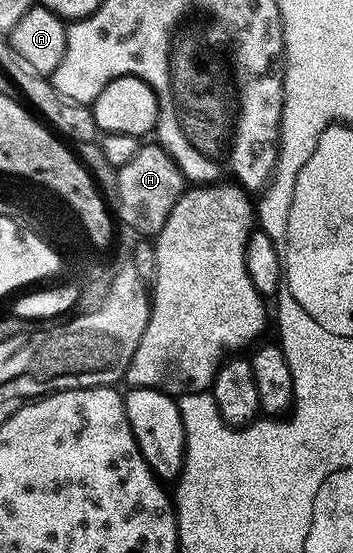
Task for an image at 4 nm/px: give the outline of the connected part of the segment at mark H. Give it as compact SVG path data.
M143 145L142 150L136 154L135 159L129 164L124 164L117 171L118 174L118 210L116 206L116 218L119 223L122 222L130 230L135 230L143 239L154 240L161 234L163 228L168 224L168 216L176 208L176 204L182 199L188 183L182 176L182 170L172 160L172 156L166 150L165 145L158 146Z

